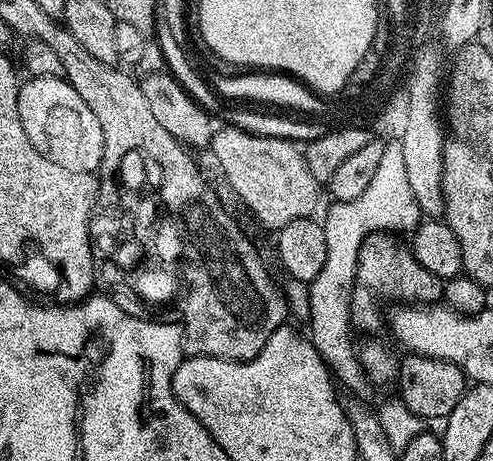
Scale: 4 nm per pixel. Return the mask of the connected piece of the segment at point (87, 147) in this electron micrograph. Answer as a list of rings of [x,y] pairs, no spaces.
[[[33,76],[25,79],[19,85],[17,113],[28,140],[49,161],[78,173],[95,173],[101,167],[104,136],[100,122],[65,77]]]

